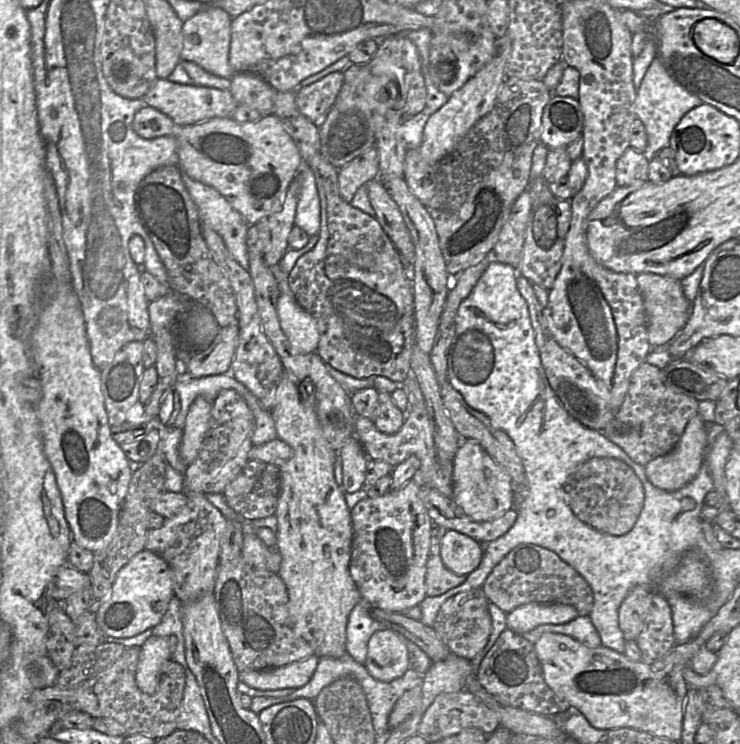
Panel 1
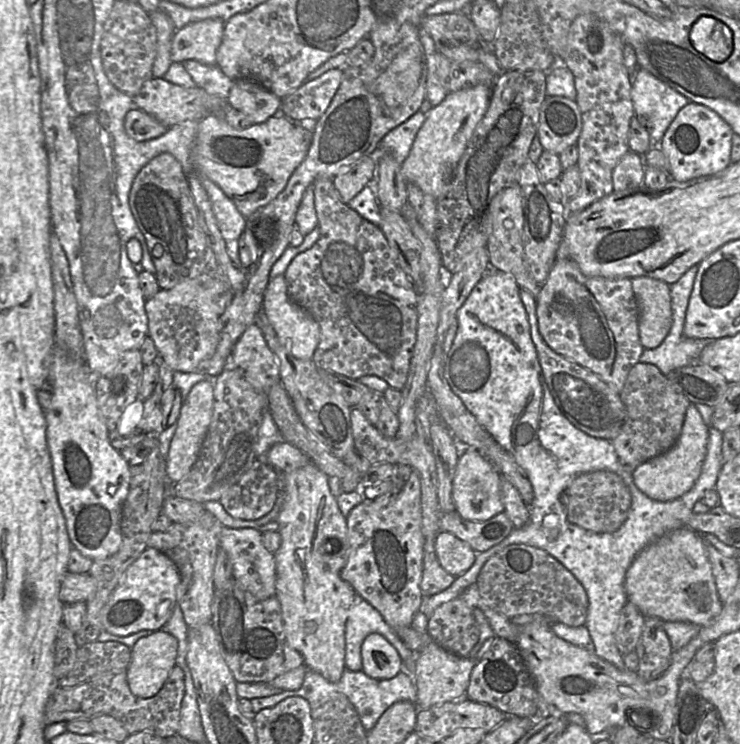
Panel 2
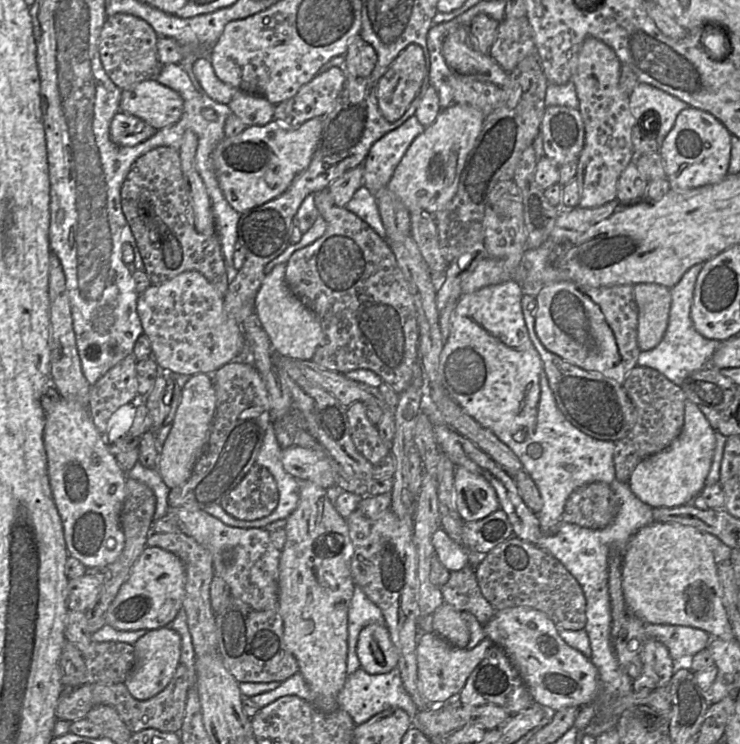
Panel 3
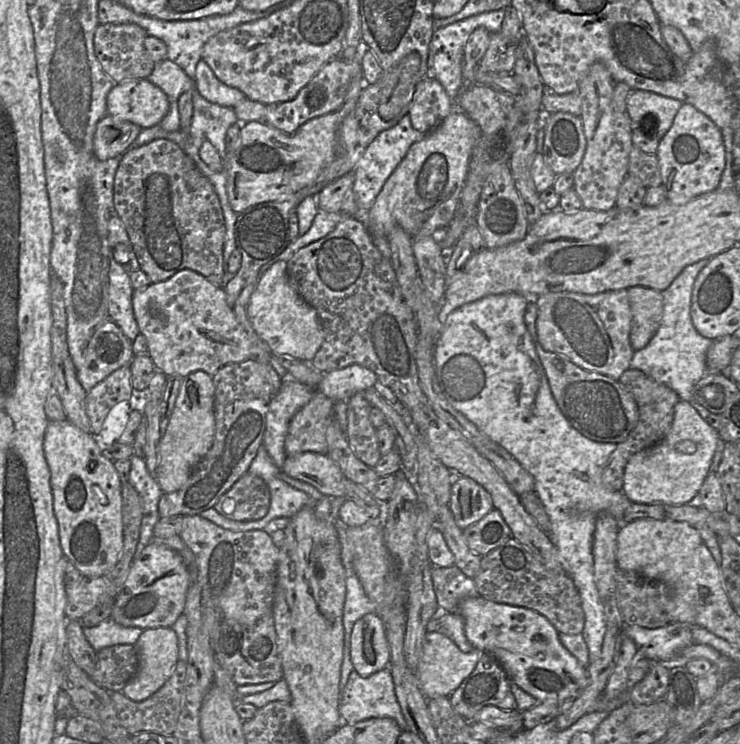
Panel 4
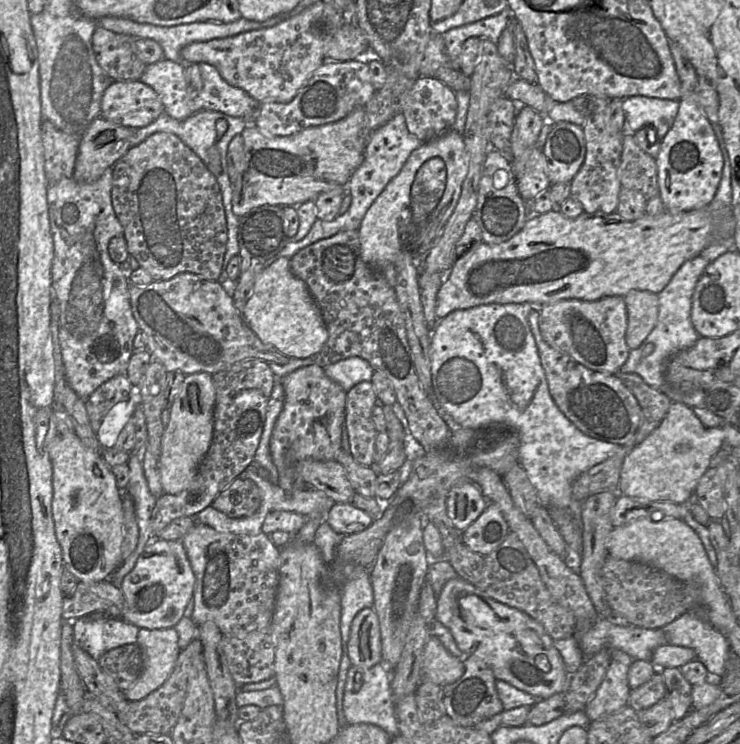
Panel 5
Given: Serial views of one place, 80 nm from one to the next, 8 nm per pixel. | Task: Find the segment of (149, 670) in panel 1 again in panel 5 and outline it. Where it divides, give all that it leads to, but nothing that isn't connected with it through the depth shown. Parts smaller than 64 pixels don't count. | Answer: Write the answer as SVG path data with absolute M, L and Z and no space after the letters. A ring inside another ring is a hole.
M174 627L139 629L137 644L143 653L144 667L137 681L124 691L127 700L140 701L167 680L181 651L178 640Z

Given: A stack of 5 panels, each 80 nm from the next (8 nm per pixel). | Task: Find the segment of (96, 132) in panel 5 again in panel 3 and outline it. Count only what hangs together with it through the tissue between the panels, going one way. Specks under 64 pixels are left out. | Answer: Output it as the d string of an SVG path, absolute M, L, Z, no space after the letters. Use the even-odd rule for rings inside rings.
M118 112L110 124L110 138L118 146L135 146L156 133L156 129L141 118Z

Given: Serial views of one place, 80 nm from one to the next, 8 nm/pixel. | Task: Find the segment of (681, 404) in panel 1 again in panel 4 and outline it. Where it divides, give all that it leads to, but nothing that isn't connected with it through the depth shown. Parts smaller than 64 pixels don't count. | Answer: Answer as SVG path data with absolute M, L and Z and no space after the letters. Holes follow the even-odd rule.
M629 368L622 373L618 381L633 395L638 406L639 418L627 439L617 444L603 467L602 482L611 491L622 490L625 467L631 456L657 444L668 434L674 419L675 405L680 400L674 390L656 382L640 370Z

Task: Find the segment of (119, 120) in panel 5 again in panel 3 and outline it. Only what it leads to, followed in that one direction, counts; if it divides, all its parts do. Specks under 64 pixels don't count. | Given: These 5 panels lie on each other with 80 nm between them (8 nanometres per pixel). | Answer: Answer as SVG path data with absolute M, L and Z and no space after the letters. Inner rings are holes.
M155 78L121 91L120 111L141 118L156 130L178 122L183 108L181 96Z

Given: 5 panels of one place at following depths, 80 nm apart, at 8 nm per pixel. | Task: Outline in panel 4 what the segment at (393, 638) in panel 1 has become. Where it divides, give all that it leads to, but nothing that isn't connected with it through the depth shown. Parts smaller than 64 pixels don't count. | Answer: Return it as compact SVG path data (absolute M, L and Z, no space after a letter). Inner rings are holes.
M378 613L366 614L354 624L350 657L354 670L363 676L388 667L391 652L385 625Z

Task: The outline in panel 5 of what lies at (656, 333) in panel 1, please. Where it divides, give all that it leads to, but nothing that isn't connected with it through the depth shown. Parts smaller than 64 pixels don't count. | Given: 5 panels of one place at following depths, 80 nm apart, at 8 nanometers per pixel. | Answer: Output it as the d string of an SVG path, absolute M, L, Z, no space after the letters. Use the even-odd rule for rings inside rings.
M631 290L624 296L628 326L626 343L630 350L639 348L657 324L659 312L658 294Z

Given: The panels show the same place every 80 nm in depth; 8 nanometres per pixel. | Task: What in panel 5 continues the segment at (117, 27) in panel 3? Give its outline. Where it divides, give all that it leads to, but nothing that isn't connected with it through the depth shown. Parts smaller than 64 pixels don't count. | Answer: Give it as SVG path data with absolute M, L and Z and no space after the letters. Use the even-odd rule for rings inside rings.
M99 25L95 28L91 40L95 59L112 80L138 80L144 73L147 65L136 55L135 39L143 38L134 38L129 35L114 33Z

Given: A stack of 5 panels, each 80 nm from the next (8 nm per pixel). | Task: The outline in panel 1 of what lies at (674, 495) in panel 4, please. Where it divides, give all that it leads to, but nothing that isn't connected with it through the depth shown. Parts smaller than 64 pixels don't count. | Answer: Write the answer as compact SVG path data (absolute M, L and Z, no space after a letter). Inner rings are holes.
M697 414L689 420L680 440L670 452L644 466L646 477L656 488L676 491L696 477L707 449L705 422Z

